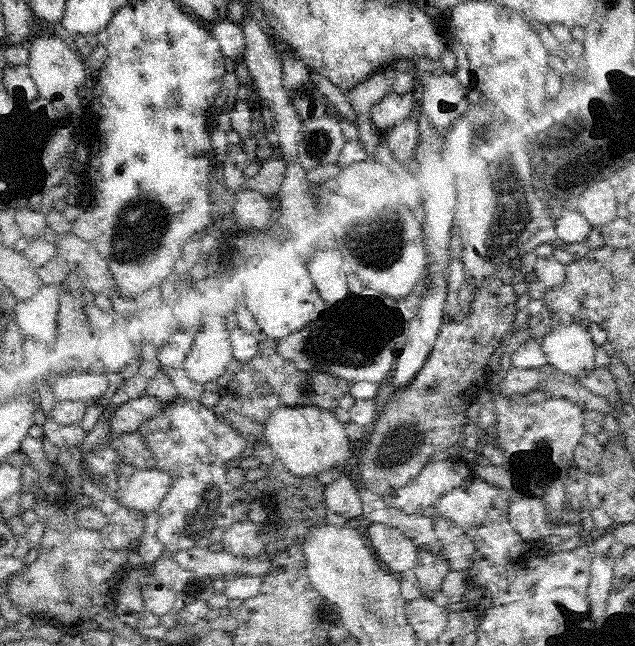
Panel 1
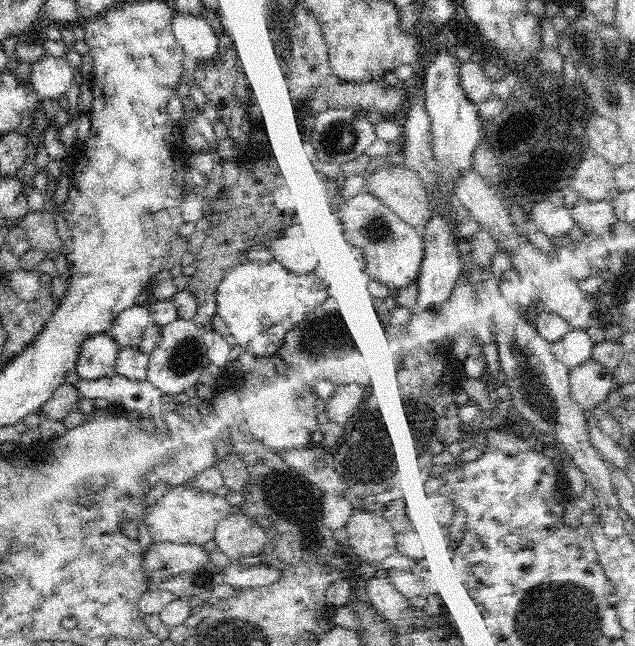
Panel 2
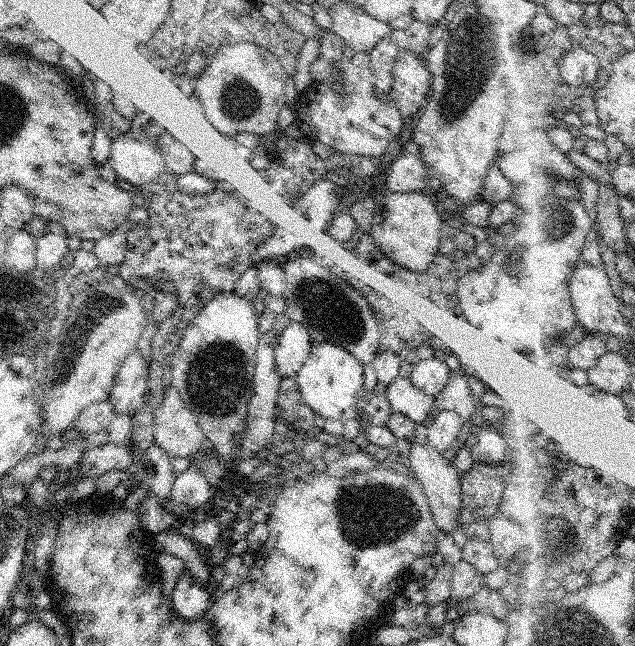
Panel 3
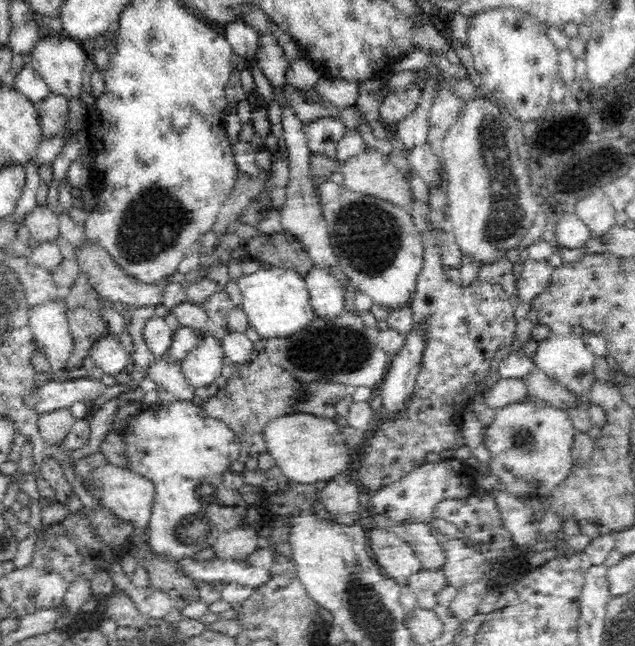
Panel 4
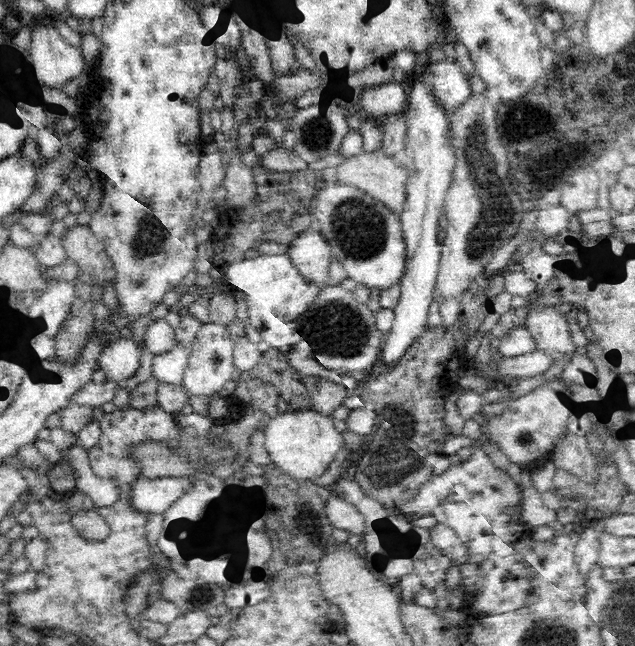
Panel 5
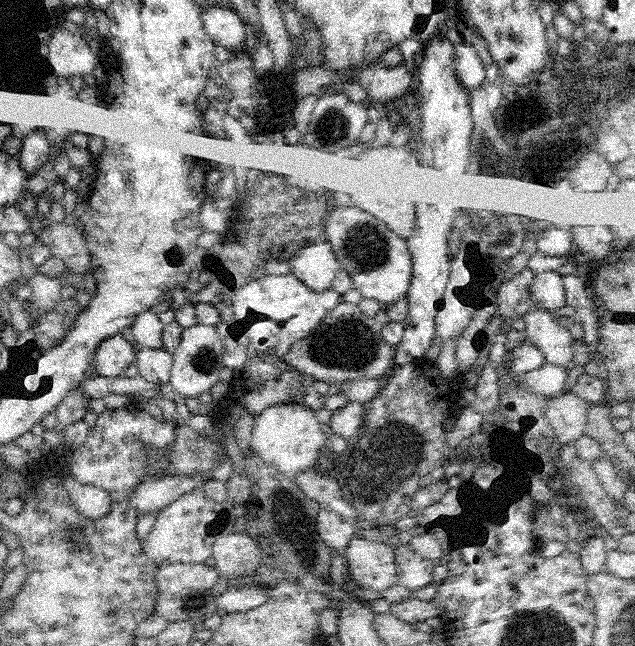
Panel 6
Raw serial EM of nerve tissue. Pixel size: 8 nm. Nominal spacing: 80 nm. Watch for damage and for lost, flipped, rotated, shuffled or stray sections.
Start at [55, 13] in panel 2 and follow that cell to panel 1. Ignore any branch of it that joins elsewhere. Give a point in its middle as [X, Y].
[48, 4]

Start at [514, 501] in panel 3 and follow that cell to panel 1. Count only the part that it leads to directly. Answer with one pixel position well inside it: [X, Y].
[39, 320]

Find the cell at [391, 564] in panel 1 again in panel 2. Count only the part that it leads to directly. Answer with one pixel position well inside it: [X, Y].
[370, 536]

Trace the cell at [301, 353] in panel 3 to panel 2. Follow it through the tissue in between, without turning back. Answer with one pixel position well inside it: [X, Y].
[298, 249]

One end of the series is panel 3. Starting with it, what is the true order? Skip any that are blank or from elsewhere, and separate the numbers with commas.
3, 4, 1, 5, 6, 2

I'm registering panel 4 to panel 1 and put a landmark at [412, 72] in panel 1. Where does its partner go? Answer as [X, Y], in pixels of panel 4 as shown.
[418, 69]

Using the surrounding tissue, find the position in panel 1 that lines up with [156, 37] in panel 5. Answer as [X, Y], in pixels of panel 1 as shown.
[159, 48]

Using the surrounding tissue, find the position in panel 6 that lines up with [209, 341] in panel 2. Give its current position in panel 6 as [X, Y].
[225, 344]

